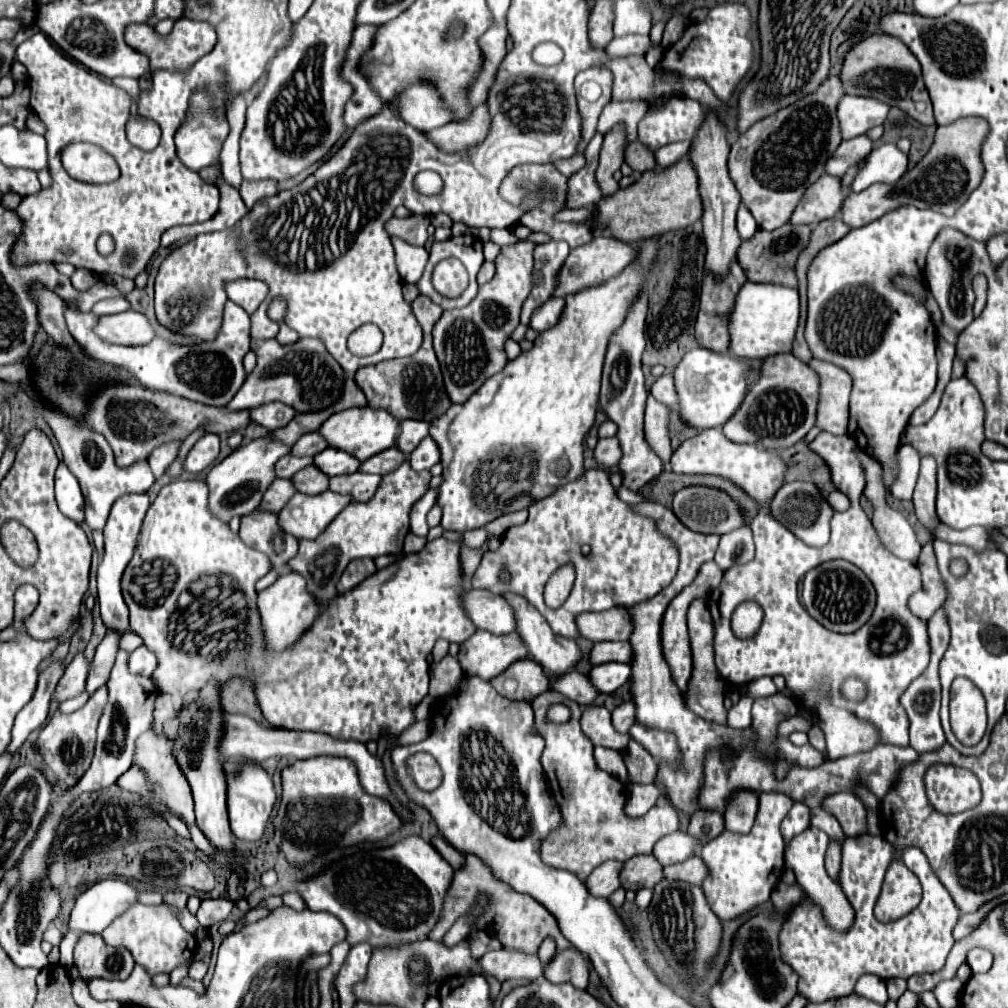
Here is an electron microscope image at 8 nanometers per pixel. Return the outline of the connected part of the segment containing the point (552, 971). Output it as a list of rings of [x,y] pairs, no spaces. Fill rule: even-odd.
[[[564,949],[558,951],[550,963],[544,967],[544,977],[552,983],[572,983],[578,989],[588,987],[588,977],[590,977],[590,967],[592,963],[588,957],[584,957],[578,949]]]

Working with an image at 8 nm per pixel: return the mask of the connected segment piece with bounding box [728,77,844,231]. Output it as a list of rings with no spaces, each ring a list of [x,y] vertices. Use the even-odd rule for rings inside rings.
[[[828,77],[816,93],[758,121],[732,143],[730,177],[760,229],[772,231],[786,225],[806,187],[822,177],[826,159],[842,141],[836,117],[842,95],[840,77]]]

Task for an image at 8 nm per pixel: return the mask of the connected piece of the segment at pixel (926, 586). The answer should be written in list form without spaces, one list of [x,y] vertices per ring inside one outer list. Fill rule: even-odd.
[[[928,541],[922,547],[918,569],[922,573],[922,587],[916,593],[912,593],[912,597],[908,599],[908,607],[916,617],[920,617],[922,621],[928,621],[942,607],[946,599],[946,589],[940,581],[932,541]]]

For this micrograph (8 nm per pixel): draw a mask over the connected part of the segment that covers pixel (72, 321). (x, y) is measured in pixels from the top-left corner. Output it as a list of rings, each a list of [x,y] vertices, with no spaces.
[[[228,301],[224,309],[224,323],[218,333],[218,339],[212,343],[200,343],[200,345],[172,345],[164,339],[154,339],[148,345],[140,347],[124,347],[114,345],[104,339],[100,339],[92,329],[98,321],[98,317],[90,313],[80,313],[72,307],[64,311],[66,325],[72,333],[72,337],[96,359],[104,361],[104,365],[120,365],[120,369],[128,369],[132,377],[136,377],[138,383],[146,385],[148,389],[158,389],[166,393],[174,393],[192,401],[200,401],[214,407],[224,407],[232,401],[232,397],[238,393],[238,389],[246,381],[246,371],[242,367],[244,355],[250,351],[250,317],[248,313],[238,307],[236,303]]]

